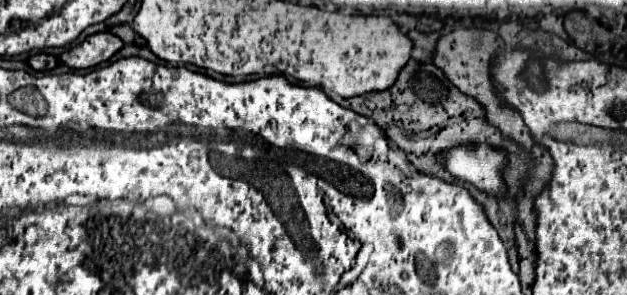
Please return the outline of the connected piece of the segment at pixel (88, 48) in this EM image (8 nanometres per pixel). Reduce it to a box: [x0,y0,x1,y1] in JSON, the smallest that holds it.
[59,34,125,70]

